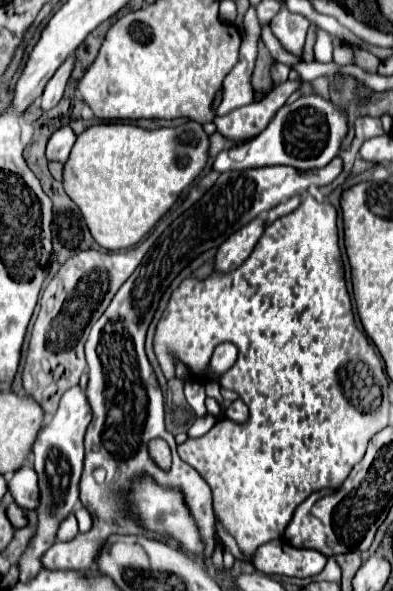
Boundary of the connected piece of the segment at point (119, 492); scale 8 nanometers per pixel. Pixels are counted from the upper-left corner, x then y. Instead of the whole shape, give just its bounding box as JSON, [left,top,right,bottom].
[43,158,341,570]

